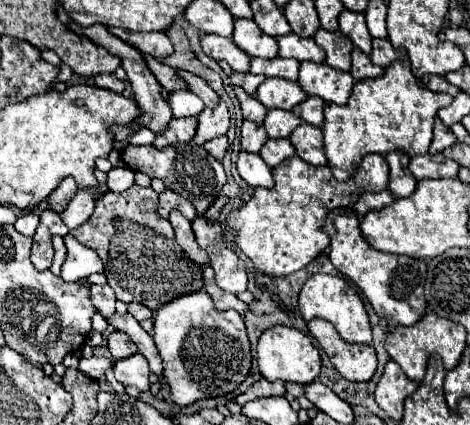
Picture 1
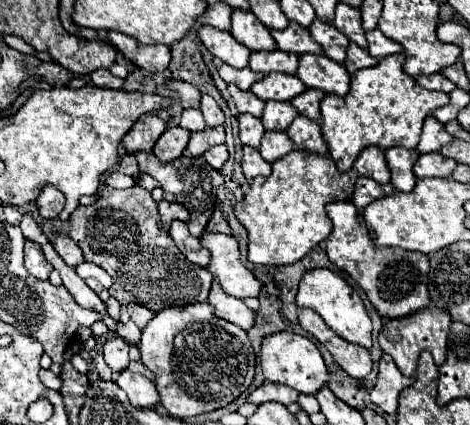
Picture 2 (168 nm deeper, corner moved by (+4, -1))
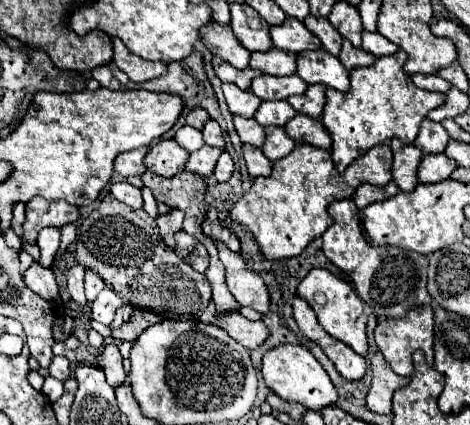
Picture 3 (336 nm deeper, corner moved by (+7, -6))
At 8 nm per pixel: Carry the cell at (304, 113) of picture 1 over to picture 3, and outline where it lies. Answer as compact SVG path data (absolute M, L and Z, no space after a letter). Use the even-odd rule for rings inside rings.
M312 84L308 86L308 90L300 96L292 96L288 98L288 102L292 104L292 108L300 114L308 114L312 118L320 118L322 114L322 108L324 108L324 102L326 102L326 96L324 96L324 90L326 86L320 86L320 84Z

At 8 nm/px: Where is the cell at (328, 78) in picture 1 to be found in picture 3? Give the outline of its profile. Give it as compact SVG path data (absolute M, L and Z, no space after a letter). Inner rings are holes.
M324 48L314 52L300 52L296 74L308 84L324 84L340 92L350 90L348 72L344 70L344 66L340 66L340 60L328 54Z

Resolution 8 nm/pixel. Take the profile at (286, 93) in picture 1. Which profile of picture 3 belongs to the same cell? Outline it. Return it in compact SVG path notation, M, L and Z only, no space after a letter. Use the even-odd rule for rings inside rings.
M262 74L252 80L252 92L260 100L286 100L292 94L304 94L308 84L298 76L268 76Z

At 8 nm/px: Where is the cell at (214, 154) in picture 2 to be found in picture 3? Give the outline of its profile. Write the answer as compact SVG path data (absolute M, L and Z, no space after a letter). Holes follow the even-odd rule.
M222 152L218 164L216 164L216 170L214 170L214 180L216 182L226 182L234 172L234 160L228 152Z

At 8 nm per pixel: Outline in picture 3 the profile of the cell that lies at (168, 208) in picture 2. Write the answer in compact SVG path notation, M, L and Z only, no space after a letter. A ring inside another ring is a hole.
M172 210L172 212L168 212L168 214L158 216L158 220L156 220L158 230L160 230L160 236L162 236L162 240L164 240L170 248L176 248L174 234L182 230L182 222L184 222L184 212L182 212L182 210Z

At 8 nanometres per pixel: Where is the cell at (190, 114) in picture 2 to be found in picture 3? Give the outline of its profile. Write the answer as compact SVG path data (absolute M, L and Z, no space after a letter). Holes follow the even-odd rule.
M182 126L182 128L176 132L174 140L176 140L184 150L188 150L188 152L200 150L200 148L204 146L202 132L196 130L196 128L192 128L192 126Z

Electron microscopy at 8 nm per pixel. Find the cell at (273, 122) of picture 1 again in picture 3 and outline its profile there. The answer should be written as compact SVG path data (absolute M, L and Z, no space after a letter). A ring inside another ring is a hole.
M272 100L262 102L254 118L262 126L286 126L286 122L294 118L294 114L296 110L292 110L292 106L286 100Z

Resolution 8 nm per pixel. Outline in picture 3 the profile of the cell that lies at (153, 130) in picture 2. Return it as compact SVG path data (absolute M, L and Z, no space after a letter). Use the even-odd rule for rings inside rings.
M148 146L146 148L136 148L132 152L122 152L116 160L114 160L114 170L122 176L122 178L128 178L128 176L140 176L144 174L146 166L144 166L144 156L148 152Z

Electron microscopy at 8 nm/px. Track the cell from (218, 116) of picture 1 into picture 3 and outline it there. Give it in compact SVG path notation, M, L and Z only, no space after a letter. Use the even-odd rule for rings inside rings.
M202 146L202 150L196 150L190 154L188 162L186 162L186 170L204 176L204 180L208 180L214 174L214 166L218 162L218 156L222 154L222 150L212 148L212 146Z

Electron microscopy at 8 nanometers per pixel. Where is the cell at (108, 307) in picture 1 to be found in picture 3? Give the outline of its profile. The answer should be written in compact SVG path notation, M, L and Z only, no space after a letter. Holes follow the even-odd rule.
M86 270L84 282L86 282L86 298L88 298L88 302L94 302L94 298L98 296L98 292L104 290L106 284L94 270Z

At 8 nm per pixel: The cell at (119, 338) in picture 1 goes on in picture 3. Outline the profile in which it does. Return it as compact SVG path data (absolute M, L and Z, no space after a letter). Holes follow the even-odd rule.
M114 342L104 346L102 352L102 370L106 374L106 380L112 388L122 386L126 382L126 372L122 368L122 354Z

